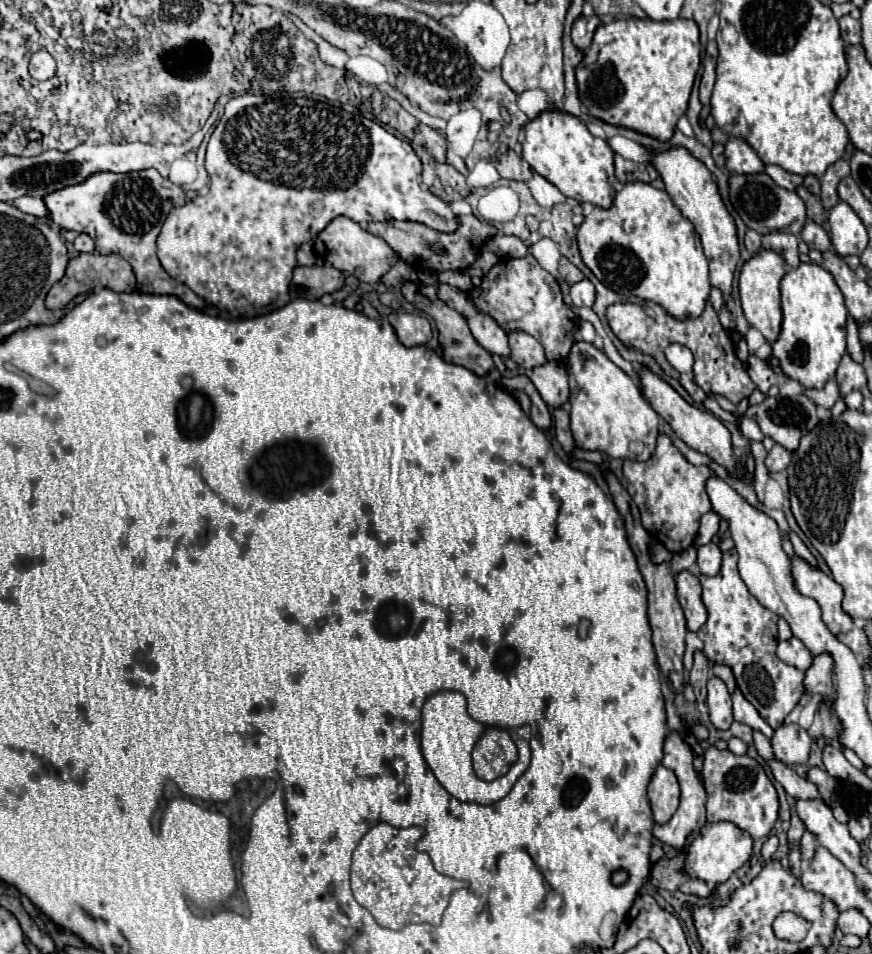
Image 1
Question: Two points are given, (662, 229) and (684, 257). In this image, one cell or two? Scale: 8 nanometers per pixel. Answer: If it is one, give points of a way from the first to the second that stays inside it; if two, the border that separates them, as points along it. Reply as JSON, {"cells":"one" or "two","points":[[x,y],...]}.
{"cells":"one","points":[[679,258]]}

